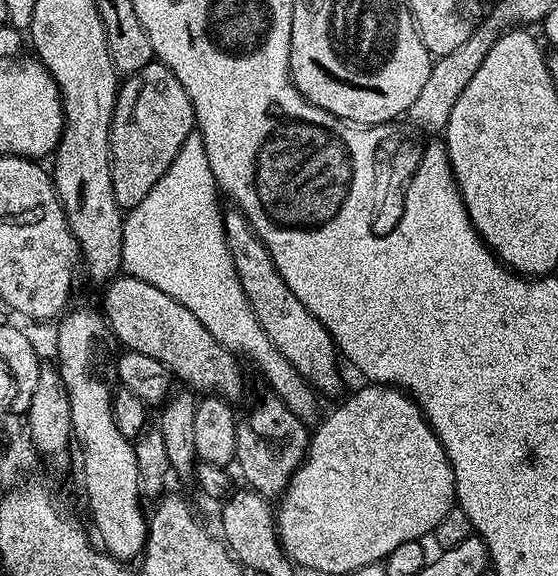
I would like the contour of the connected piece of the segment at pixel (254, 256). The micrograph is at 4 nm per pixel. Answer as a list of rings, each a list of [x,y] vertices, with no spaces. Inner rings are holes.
[[[233,207],[224,214],[225,238],[227,251],[231,251],[231,263],[235,263],[235,275],[239,275],[239,283],[243,283],[243,295],[247,295],[251,311],[255,311],[255,319],[259,319],[259,327],[267,331],[267,339],[283,351],[283,355],[295,367],[299,375],[309,382],[318,394],[333,393],[341,385],[341,373],[337,370],[339,353],[333,344],[333,336],[295,299],[291,287],[283,283],[283,275],[275,271],[275,263],[267,251],[267,247],[255,235],[251,223],[237,208]]]

